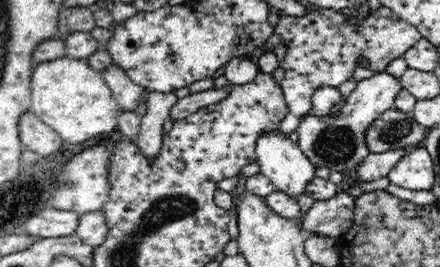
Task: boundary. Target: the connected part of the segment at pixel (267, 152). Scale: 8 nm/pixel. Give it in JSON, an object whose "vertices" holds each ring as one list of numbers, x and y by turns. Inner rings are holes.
{"vertices":[[279,129,264,131,260,133,255,143,256,162,260,166,260,171,276,186,276,189,284,191,292,197,298,197,300,193,305,193,305,187,315,176,314,164,308,156,284,135]]}

